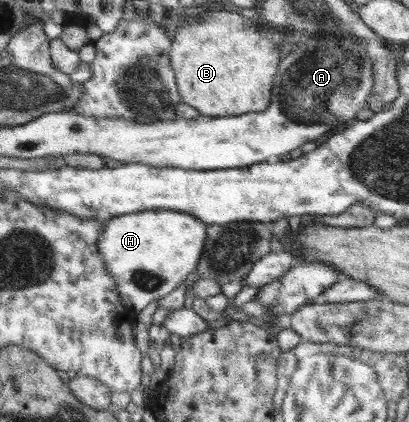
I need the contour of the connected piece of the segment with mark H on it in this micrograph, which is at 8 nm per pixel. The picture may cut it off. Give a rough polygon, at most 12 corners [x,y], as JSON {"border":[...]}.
{"border":[[173,209],[108,220],[97,247],[139,313],[201,260],[207,225]]}

